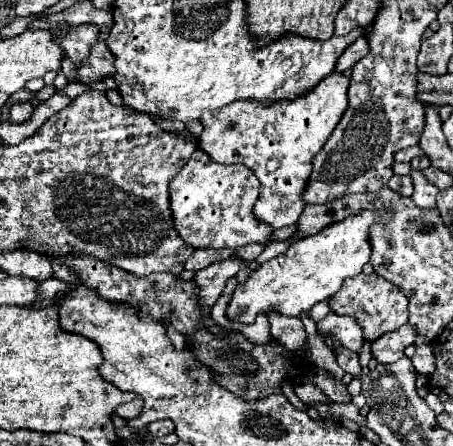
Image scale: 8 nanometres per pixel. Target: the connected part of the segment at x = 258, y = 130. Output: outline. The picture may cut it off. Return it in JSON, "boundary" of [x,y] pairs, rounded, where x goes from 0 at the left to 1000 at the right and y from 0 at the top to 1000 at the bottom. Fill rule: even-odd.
{"boundary":[[[733,161],[715,179],[706,179],[675,215],[658,215],[649,224],[614,224],[614,233],[561,233],[556,224],[530,224],[525,233],[503,233],[499,242],[486,242],[481,251],[446,251],[446,300],[442,300],[442,327],[455,345],[464,345],[468,359],[490,368],[539,368],[570,395],[578,426],[574,426],[574,453],[561,457],[561,480],[570,493],[592,498],[605,511],[627,511],[658,498],[658,484],[667,480],[667,466],[675,453],[667,448],[667,430],[675,426],[680,399],[689,390],[689,354],[711,336],[724,305],[742,287],[746,269],[755,265],[768,224],[764,224],[764,197],[768,175],[755,161]]]}

